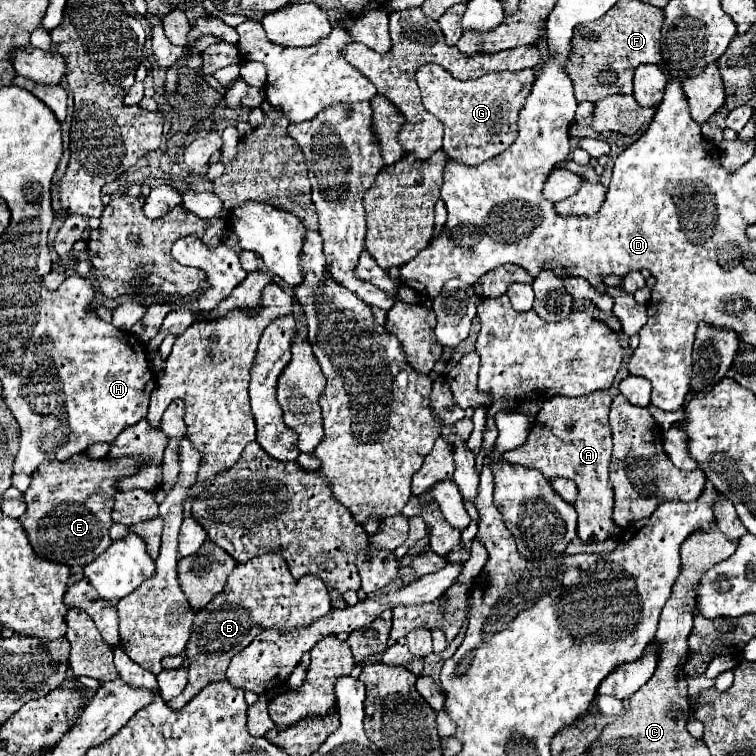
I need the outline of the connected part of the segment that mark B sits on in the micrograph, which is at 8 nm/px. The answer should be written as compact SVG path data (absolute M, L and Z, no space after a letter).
M262 554L246 564L238 564L224 586L224 590L210 600L194 618L192 636L186 646L188 656L188 686L178 698L172 698L166 706L172 710L182 710L206 684L224 680L230 660L252 642L266 628L278 628L282 632L304 628L314 620L330 612L328 588L318 576L302 576L296 580L290 576L286 560L276 554Z

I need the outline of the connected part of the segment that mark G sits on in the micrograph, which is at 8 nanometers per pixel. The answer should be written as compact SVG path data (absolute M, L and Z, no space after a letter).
M426 64L416 72L416 82L422 92L424 108L444 124L444 146L448 158L476 166L504 152L516 140L516 120L524 98L536 80L534 68L516 72L492 72L476 80L456 80L442 66Z

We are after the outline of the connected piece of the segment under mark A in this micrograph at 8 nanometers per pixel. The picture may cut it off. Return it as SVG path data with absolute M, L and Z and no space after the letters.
M598 390L596 394L584 398L550 398L544 402L536 416L536 422L543 425L533 425L526 444L504 454L508 462L536 468L546 478L564 476L576 482L578 498L574 508L578 512L578 536L586 544L602 542L620 532L612 520L614 492L608 474L612 452L612 436L608 424L610 404L612 398L606 390Z

